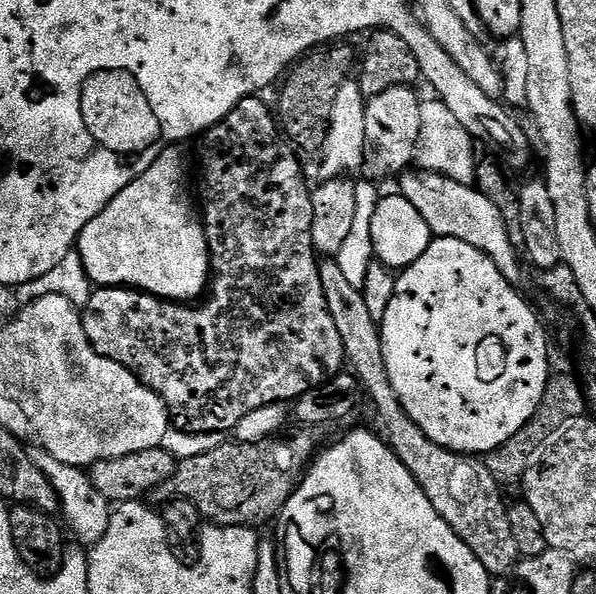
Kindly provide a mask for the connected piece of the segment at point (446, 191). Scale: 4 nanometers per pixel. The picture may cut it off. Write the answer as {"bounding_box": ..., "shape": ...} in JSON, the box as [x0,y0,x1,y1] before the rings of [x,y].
{"bounding_box":[401,170,523,283],"shape":[[[427,170],[411,173],[402,175],[401,193],[405,200],[409,200],[409,204],[413,204],[413,208],[417,208],[417,212],[421,212],[421,220],[429,224],[432,235],[435,238],[465,240],[465,244],[470,244],[477,248],[477,252],[489,256],[505,280],[518,283],[518,278],[523,274],[519,267],[520,255],[513,244],[509,244],[509,232],[505,232],[505,220],[501,220],[501,212],[497,212],[497,207],[474,185],[466,186],[443,174],[430,174]]]}

